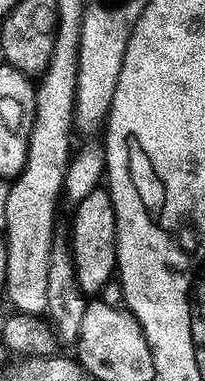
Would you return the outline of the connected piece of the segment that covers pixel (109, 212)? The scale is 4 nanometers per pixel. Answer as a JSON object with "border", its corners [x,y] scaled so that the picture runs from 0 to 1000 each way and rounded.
{"border":[[[483,488],[356,538],[361,577],[337,591],[346,664],[361,672],[366,724],[420,772],[478,772],[561,722],[576,701],[576,617],[566,614],[566,562],[537,507]]]}

